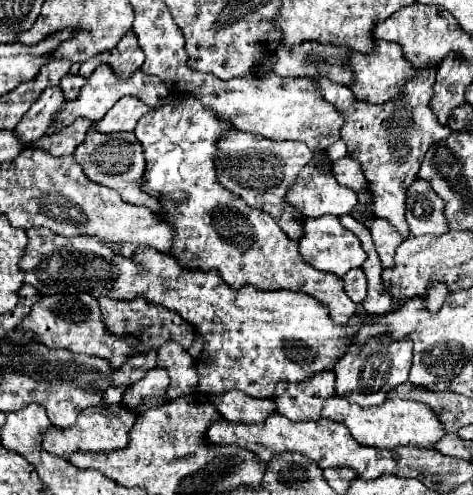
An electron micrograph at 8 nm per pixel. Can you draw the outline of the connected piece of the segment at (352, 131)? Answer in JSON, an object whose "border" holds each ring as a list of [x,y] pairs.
{"border":[[[418,68],[418,76],[406,84],[406,92],[402,92],[398,100],[390,100],[386,104],[366,104],[364,100],[356,100],[350,88],[334,84],[326,78],[318,78],[316,82],[324,100],[336,104],[336,108],[344,114],[340,134],[348,146],[348,156],[362,164],[366,180],[374,190],[374,214],[388,218],[400,232],[408,234],[408,224],[404,220],[404,192],[410,186],[410,180],[416,178],[430,144],[452,134],[452,130],[440,126],[430,112],[434,72],[428,68]]]}

